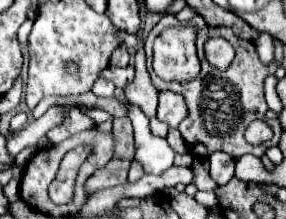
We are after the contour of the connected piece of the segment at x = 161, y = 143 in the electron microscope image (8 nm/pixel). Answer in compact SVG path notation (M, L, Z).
M116 88L114 98L126 106L126 112L134 124L134 136L136 136L136 160L144 166L146 174L164 174L174 160L174 150L168 146L166 140L154 136L150 132L150 120L148 116L132 102L128 102L122 88Z

